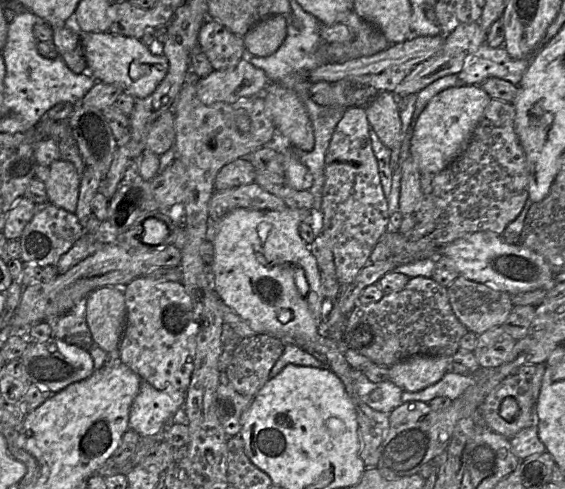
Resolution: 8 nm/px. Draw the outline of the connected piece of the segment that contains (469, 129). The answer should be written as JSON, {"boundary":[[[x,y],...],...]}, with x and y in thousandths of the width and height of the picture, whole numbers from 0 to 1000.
{"boundary":[[[812,174],[781,186],[758,209],[731,252],[726,292],[726,315],[745,352],[770,358],[821,311],[867,204],[848,174]]]}

